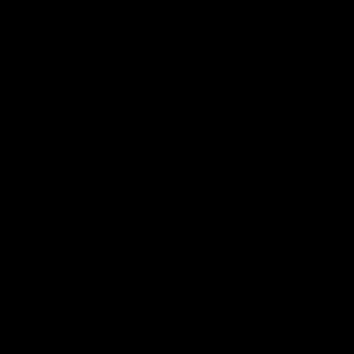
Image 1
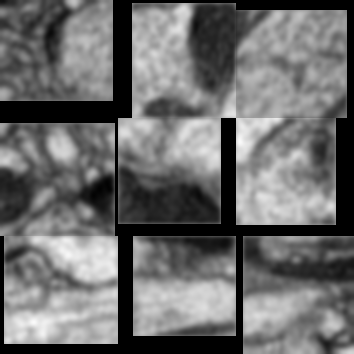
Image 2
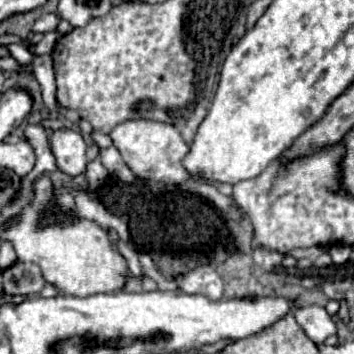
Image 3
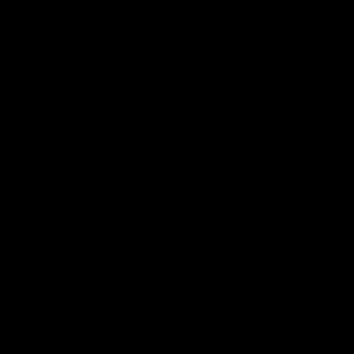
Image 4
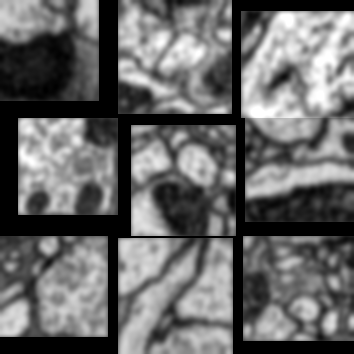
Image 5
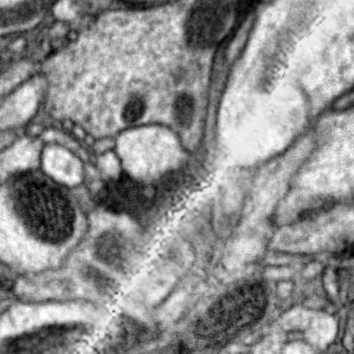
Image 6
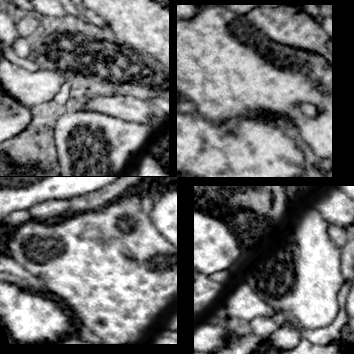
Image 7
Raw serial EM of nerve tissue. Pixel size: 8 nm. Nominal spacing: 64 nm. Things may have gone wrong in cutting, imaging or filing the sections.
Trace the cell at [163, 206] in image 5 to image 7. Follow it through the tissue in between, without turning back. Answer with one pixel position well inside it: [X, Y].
[289, 257]

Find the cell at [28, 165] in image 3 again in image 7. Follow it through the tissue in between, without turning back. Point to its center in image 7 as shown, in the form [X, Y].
[246, 302]

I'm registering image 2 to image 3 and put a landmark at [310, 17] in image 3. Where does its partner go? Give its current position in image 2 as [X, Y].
[303, 27]

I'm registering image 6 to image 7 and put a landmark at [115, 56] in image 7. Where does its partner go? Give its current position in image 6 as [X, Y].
[213, 339]

